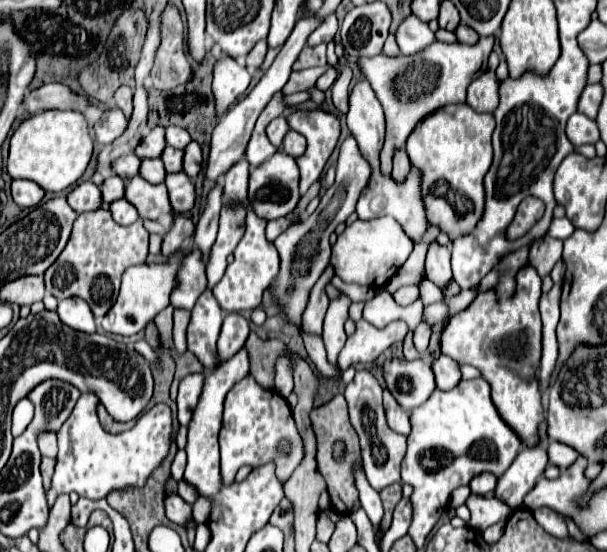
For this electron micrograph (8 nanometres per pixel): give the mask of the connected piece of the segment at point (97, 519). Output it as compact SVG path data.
M95 511L93 515L91 515L91 519L89 519L89 523L87 523L89 527L95 527L95 525L101 525L101 527L105 527L107 531L111 531L111 519L107 517L107 513L105 511Z

